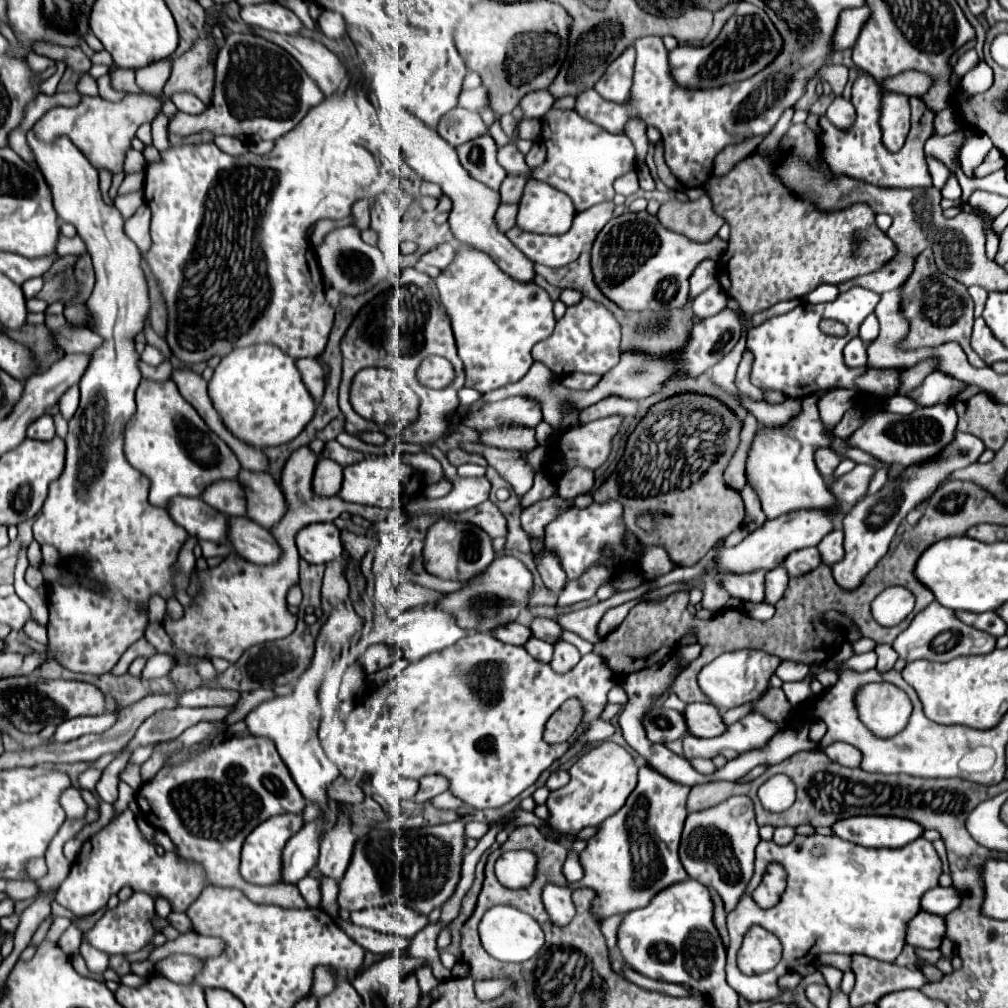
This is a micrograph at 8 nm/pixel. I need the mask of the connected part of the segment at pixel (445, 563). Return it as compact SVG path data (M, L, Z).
M438 518L436 524L428 530L424 540L424 566L428 574L434 574L444 580L468 582L474 576L480 576L484 568L494 560L492 538L486 536L480 528L470 528L470 524L446 524L446 520Z

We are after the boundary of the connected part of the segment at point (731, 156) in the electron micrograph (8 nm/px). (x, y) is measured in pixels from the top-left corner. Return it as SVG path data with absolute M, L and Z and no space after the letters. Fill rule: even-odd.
M754 136L754 138L748 138L748 140L740 142L740 144L726 146L714 160L714 174L730 172L730 168L734 168L734 164L744 160L746 156L750 156L762 140L764 140L764 136Z

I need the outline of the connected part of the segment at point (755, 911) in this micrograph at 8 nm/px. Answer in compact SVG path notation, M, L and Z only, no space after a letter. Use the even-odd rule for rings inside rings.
M818 834L794 836L786 846L762 840L755 851L754 876L746 890L746 900L728 914L728 984L748 1002L758 1002L782 994L776 986L778 978L794 970L798 962L816 962L816 956L824 952L848 956L864 954L880 962L894 962L906 944L906 920L920 910L918 900L922 894L938 886L940 874L940 858L934 846L924 838L916 838L906 844L906 848L862 848L842 842L838 836ZM772 862L784 866L786 890L776 906L762 910L752 900L752 892ZM752 926L762 926L780 940L782 960L768 972L744 976L738 970L736 956L744 934Z

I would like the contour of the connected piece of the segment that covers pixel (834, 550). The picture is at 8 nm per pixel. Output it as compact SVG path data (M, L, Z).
M836 528L832 530L820 544L818 544L818 550L822 554L822 562L824 564L836 564L838 560L842 560L842 552L844 552L844 546L842 546L842 530Z

